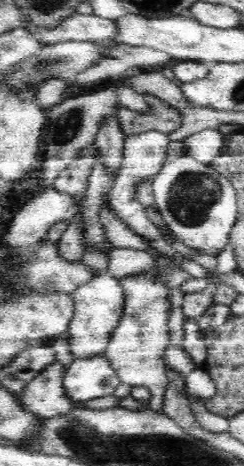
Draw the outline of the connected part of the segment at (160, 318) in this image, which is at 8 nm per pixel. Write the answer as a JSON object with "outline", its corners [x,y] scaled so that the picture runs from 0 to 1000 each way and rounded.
{"outline":[[[537,588],[492,599],[512,627],[508,672],[488,697],[455,715],[430,758],[463,796],[500,820],[541,828],[594,828],[619,837],[602,869],[627,880],[668,882],[668,848],[689,830],[676,783],[676,753],[713,732],[693,725],[693,682],[709,667],[693,614],[643,597],[598,588]]]}

